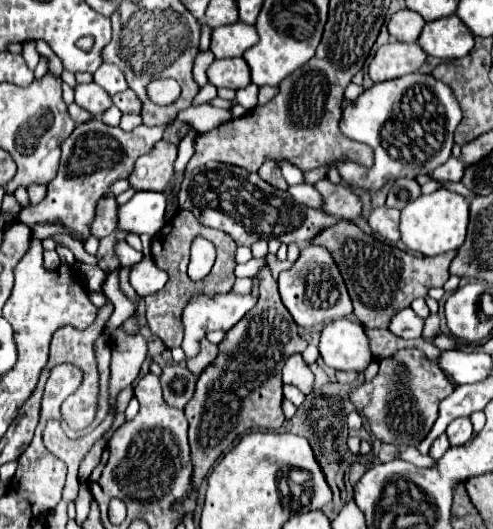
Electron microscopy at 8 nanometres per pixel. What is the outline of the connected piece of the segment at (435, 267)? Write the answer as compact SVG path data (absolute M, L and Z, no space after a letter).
M342 220L336 226L322 230L312 240L312 244L324 246L334 256L348 286L354 304L354 316L358 318L358 322L364 324L364 328L388 328L390 318L408 308L414 298L424 298L430 288L444 286L444 282L450 278L448 266L456 254L448 252L432 258L418 258L370 238L358 226Z

